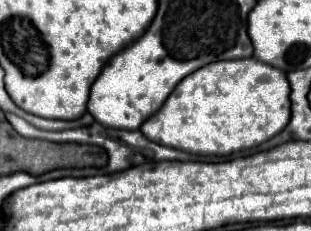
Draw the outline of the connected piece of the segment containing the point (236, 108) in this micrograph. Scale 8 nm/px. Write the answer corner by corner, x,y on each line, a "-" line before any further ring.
256,57
232,59
232,61
214,61
206,67
200,67
190,77
184,77
180,85
166,99
164,107
152,115
140,131
154,143
180,149
194,155
232,155
236,151
258,147
260,143
278,135
290,121
290,83
286,73
278,67
262,63

